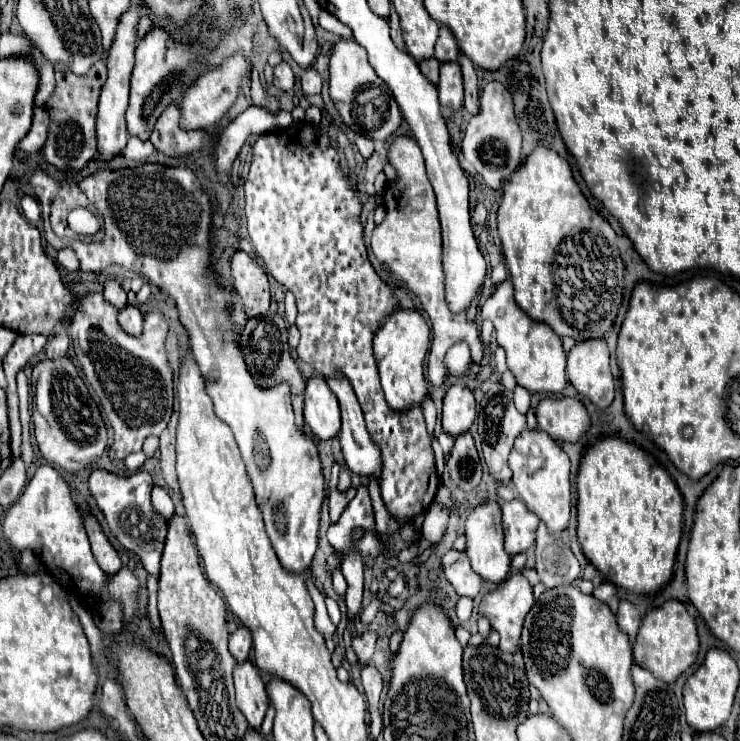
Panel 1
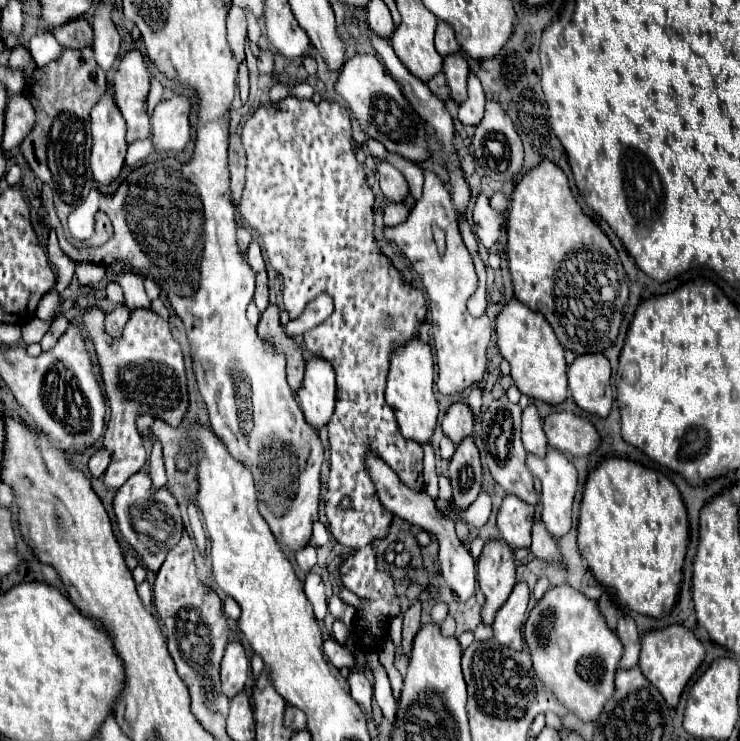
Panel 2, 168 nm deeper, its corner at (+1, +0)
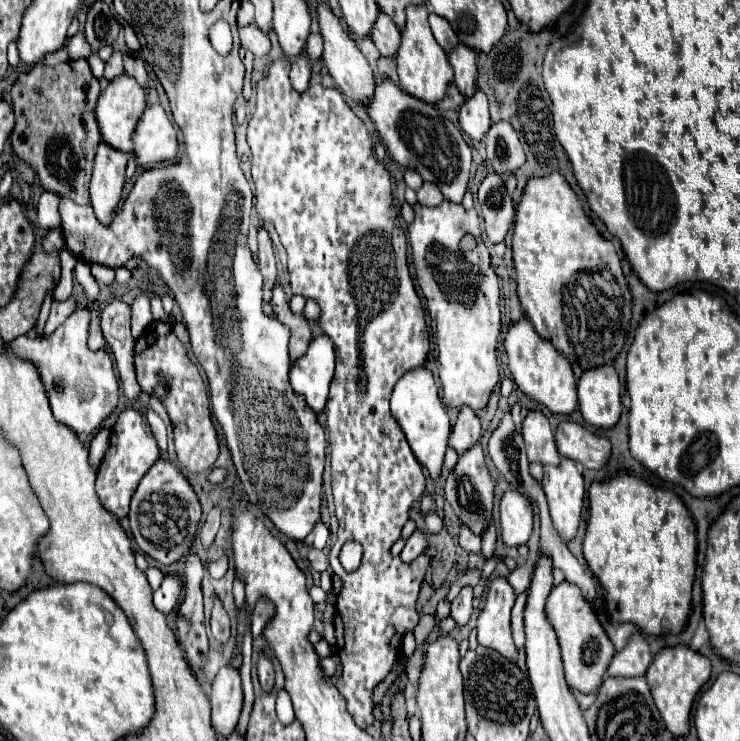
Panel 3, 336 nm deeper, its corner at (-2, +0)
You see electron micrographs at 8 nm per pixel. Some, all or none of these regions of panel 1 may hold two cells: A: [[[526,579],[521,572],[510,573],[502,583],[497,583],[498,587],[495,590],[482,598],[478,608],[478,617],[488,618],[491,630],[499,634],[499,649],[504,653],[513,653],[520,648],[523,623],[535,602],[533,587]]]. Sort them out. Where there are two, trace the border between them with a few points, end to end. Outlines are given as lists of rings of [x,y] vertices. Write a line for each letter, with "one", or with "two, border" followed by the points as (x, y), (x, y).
A: one

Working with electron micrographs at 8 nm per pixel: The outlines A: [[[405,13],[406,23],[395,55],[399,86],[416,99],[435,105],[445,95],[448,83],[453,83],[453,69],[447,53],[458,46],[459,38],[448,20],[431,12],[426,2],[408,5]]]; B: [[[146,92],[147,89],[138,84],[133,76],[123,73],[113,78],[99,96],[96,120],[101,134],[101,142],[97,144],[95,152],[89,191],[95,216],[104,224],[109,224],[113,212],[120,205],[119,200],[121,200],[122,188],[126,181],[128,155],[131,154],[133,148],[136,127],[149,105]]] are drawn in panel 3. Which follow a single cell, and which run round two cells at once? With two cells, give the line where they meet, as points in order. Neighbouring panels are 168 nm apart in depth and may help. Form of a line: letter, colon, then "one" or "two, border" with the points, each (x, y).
A: two, border (430, 11), (428, 13), (428, 22), (433, 37), (447, 52)
B: two, border (101, 141), (110, 143), (129, 154)

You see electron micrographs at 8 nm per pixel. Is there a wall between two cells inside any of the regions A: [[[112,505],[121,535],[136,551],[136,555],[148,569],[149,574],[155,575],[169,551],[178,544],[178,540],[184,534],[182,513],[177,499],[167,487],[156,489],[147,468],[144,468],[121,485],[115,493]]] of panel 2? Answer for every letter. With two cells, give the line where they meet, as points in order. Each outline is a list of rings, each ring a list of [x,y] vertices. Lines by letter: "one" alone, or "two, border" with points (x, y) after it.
A: one

